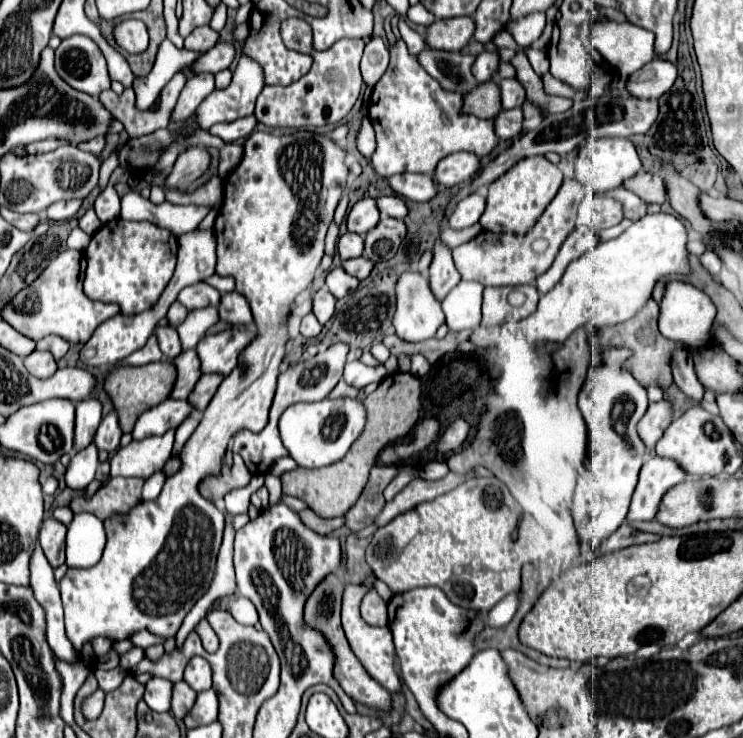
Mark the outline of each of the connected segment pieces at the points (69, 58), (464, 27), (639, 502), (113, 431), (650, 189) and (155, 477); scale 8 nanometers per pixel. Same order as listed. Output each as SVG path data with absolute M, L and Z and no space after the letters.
M73 35L55 49L59 77L73 89L97 97L109 89L109 75L99 47L85 35Z
M453 17L453 19L435 19L425 33L425 43L431 49L461 51L473 37L473 19L471 17Z
M649 457L639 473L639 483L631 499L627 521L651 521L655 519L661 497L677 483L685 479L685 471L677 461L669 457Z
M111 411L99 425L93 443L97 445L99 451L109 451L113 453L119 447L119 439L121 439L121 429L117 425L117 415L115 411Z
M641 171L641 173L637 173L637 177L629 177L629 181L625 181L623 187L633 191L635 195L639 195L647 203L659 203L661 205L667 199L665 183L655 173Z
M163 469L161 471L157 471L157 473L153 473L147 481L145 481L145 485L143 485L143 499L145 501L151 501L151 499L157 499L157 495L161 493L161 489L163 489L163 483L165 483L165 479L167 479L167 475L163 473Z

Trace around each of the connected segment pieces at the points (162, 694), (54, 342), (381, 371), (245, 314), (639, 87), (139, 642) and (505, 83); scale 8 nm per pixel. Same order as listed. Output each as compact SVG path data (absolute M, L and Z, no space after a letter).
M149 679L145 683L145 703L149 705L149 709L157 711L157 713L165 713L169 711L171 705L171 687L173 683L167 679Z
M49 335L49 337L43 337L41 341L37 341L37 349L41 351L49 351L55 359L61 359L67 349L69 349L69 343L57 335Z
M349 361L343 373L343 381L355 389L363 389L369 383L379 383L385 377L387 377L387 369L383 365L369 367L369 365L363 365L361 361Z
M235 291L221 295L217 311L219 311L219 319L225 323L231 323L231 325L249 325L253 321L249 303L245 301L243 295L239 295Z
M655 57L651 63L629 75L625 81L627 93L637 99L659 99L671 89L677 79L677 67L663 57Z
M143 631L143 633L133 633L133 637L129 637L129 641L135 645L135 647L141 647L141 649L147 649L155 643L163 643L163 639L159 639L157 635L149 633L149 631Z
M503 79L499 81L501 89L501 107L503 109L513 109L521 107L525 101L525 89L517 79Z

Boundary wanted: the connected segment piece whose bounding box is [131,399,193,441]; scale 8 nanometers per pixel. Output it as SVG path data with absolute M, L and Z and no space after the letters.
M167 399L161 401L161 405L155 405L153 409L147 409L137 417L137 425L133 427L131 435L133 439L145 439L153 435L161 435L167 429L177 429L181 421L193 413L193 407L189 401L177 401L177 399Z

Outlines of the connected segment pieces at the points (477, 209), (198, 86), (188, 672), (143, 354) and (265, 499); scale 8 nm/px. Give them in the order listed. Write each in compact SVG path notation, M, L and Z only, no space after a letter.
M471 193L463 201L459 201L453 215L449 217L449 225L455 227L455 229L469 227L469 225L479 221L483 211L485 211L485 197L477 195L477 193Z
M197 73L191 79L187 79L179 101L173 111L175 121L183 121L193 115L193 111L199 107L199 103L215 89L215 77L213 73Z
M193 657L185 669L185 681L197 693L211 689L211 667L209 667L209 663L203 657Z
M151 335L149 341L145 343L145 347L137 349L133 355L129 355L125 361L121 361L117 365L147 365L147 363L153 363L153 361L159 361L161 357L163 357L163 353L159 351L157 339Z
M261 487L261 489L257 489L253 495L251 495L251 503L261 511L261 509L265 509L267 507L267 503L269 503L269 491L267 491L267 487Z

